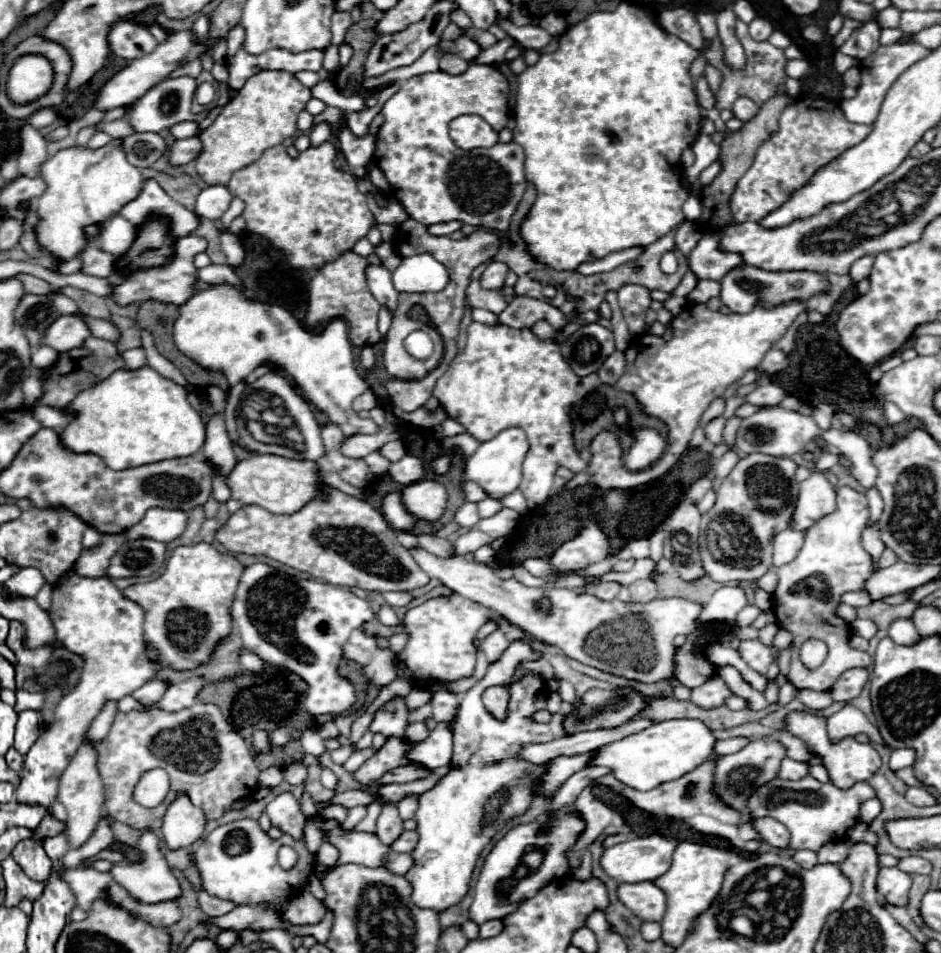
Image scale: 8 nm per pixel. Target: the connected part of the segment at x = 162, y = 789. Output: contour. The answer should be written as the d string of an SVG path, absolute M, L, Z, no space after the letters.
M154 768L144 772L144 776L140 778L134 790L134 800L146 808L154 808L166 798L168 790L170 790L170 778L166 770Z

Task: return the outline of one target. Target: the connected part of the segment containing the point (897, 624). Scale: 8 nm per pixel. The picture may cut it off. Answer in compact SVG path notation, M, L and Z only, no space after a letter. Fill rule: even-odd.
M899 619L893 622L888 630L888 636L896 644L904 646L912 645L921 638L911 619Z

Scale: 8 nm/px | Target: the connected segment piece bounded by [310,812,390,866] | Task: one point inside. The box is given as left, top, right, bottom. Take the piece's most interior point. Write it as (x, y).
(356, 847)

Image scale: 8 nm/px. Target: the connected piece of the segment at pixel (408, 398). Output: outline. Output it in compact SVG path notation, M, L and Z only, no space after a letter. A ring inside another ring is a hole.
M446 350L440 366L434 368L422 380L388 380L386 390L388 390L390 402L404 412L414 412L418 408L422 408L428 402L428 398L432 396L432 388L434 388L436 380L446 372L452 358L454 358L454 352Z

